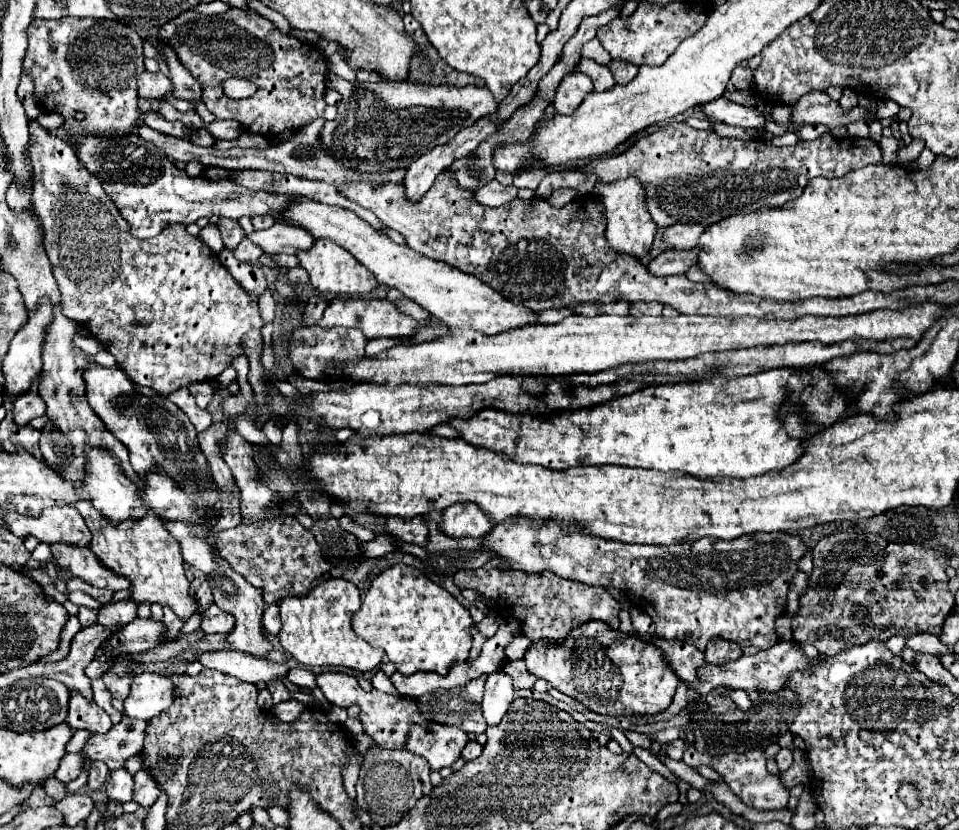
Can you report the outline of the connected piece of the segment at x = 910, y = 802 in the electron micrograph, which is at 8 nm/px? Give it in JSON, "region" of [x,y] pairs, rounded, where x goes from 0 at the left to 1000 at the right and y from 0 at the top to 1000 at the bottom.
{"region":[[[940,943],[935,951],[937,960],[944,965],[944,970],[948,975],[956,975],[960,972],[960,963],[958,963],[958,951],[952,943]]]}

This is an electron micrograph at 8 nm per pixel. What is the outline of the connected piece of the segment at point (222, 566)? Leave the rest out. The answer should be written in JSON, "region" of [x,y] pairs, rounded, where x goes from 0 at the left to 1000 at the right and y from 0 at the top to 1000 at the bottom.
{"region":[[[218,620],[218,625],[210,628],[210,630],[191,630],[191,628],[170,628],[172,637],[185,649],[185,654],[189,657],[191,664],[191,673],[195,681],[199,681],[201,686],[208,686],[214,690],[216,702],[220,705],[222,719],[224,719],[224,729],[237,739],[243,739],[247,751],[245,758],[239,765],[239,775],[260,789],[276,789],[283,777],[281,772],[272,765],[272,741],[274,741],[274,719],[272,719],[272,710],[266,710],[264,705],[260,705],[255,700],[253,693],[245,690],[239,683],[239,676],[235,676],[233,671],[228,671],[228,666],[224,664],[224,657],[218,652],[218,642],[222,637],[222,633],[226,630],[228,620]]]}

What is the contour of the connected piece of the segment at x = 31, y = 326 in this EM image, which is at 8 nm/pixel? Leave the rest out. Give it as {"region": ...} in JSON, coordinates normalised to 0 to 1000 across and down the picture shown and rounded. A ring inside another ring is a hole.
{"region":[[[51,365],[30,377],[30,387],[18,399],[11,418],[3,433],[5,452],[5,478],[18,478],[30,471],[34,459],[43,447],[43,418],[47,406],[47,394],[53,389],[55,375]]]}

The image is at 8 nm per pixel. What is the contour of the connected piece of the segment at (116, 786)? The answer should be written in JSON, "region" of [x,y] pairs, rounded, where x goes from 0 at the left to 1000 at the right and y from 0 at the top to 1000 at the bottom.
{"region":[[[126,924],[116,931],[116,941],[109,943],[109,953],[112,953],[114,963],[130,967],[130,965],[139,963],[139,946],[141,946],[139,934],[130,924]]]}

